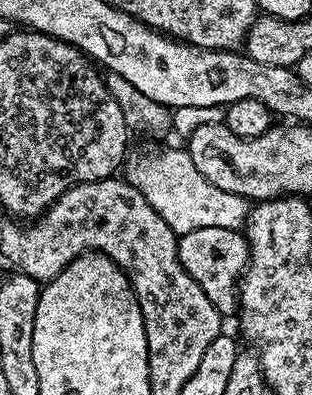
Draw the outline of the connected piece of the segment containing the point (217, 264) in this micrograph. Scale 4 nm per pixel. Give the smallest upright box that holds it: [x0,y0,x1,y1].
[178,228,250,316]

